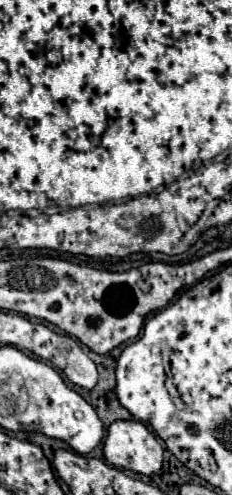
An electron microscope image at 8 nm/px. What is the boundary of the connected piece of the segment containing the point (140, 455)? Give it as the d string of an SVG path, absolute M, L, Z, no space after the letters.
M114 421L104 441L104 457L110 465L152 475L162 467L164 449L154 433L140 421Z

